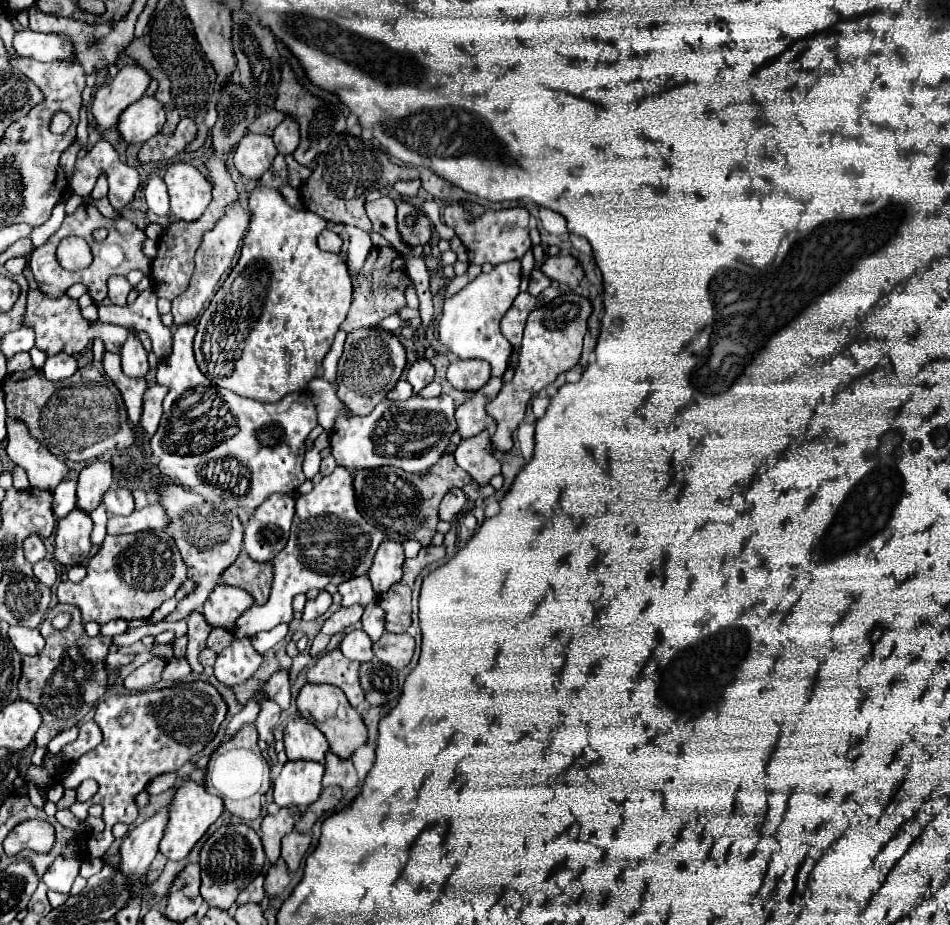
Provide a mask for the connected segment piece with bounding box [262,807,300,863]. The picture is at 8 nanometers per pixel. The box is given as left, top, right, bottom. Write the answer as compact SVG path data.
M284 807L276 815L266 815L262 819L262 845L270 863L276 863L280 857L280 839L294 831L298 819L300 811L296 807Z

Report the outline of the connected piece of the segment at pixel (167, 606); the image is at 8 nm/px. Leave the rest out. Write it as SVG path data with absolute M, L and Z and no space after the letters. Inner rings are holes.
M168 599L166 603L162 603L160 609L148 619L148 623L158 623L158 621L162 621L166 615L170 615L170 613L176 609L176 603L178 603L176 599Z

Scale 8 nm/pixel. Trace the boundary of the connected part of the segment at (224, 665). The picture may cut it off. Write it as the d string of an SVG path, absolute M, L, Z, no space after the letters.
M234 639L218 657L214 663L214 673L218 681L234 687L238 683L244 683L252 673L260 667L262 655L254 651L250 645L250 639Z

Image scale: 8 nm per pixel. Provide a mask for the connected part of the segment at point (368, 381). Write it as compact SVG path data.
M382 327L354 329L348 333L344 353L338 361L338 397L354 411L354 415L368 415L382 399L386 399L386 393L396 385L404 367L406 349L394 333Z

